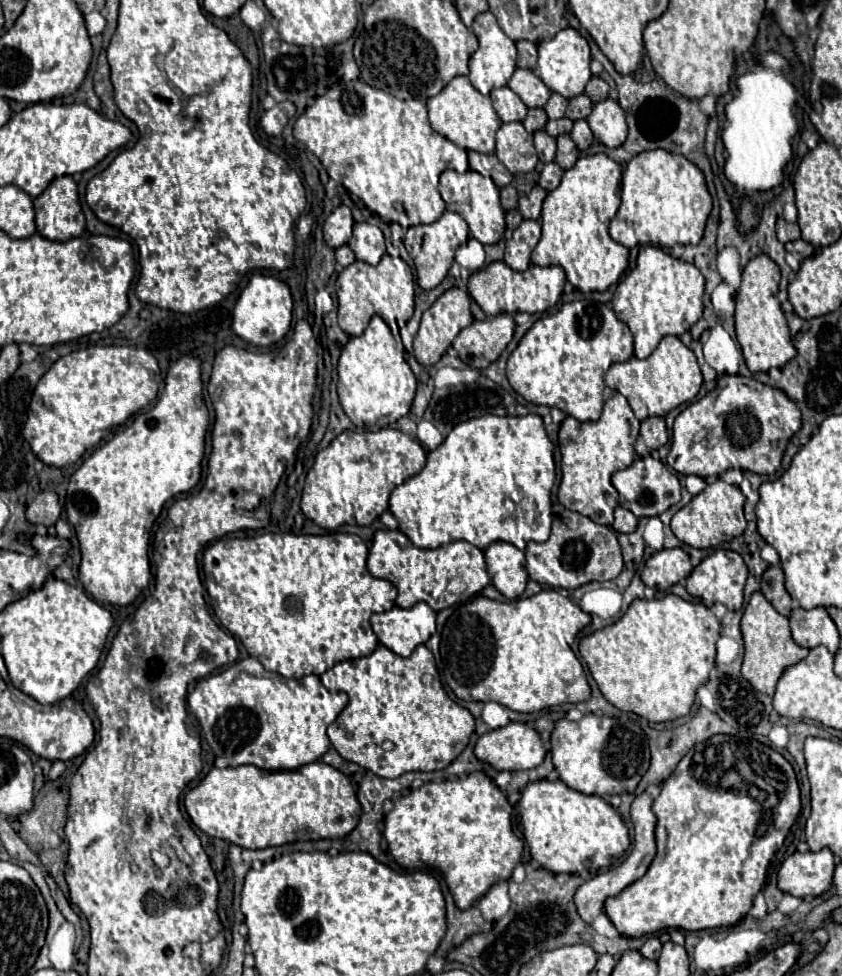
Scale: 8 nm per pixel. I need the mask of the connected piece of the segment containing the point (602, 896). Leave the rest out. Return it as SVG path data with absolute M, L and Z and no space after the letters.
M643 793L639 795L633 805L631 805L631 821L633 821L633 829L635 829L635 841L633 841L633 849L629 851L629 855L619 863L619 865L613 865L609 871L593 877L591 881L583 883L577 893L575 893L575 907L577 907L577 913L579 917L585 921L585 923L593 923L593 919L603 913L603 903L607 897L611 895L619 895L623 889L627 889L631 883L635 883L639 877L645 875L647 867L651 865L653 857L655 857L655 815L651 811L651 797L649 793Z

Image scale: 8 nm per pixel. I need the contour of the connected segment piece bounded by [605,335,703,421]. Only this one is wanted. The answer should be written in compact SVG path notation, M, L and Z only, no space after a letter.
M673 335L663 337L657 349L647 359L633 357L625 363L611 365L609 373L605 375L605 385L619 391L629 401L639 421L647 417L665 417L677 405L695 399L701 389L701 383L703 379L693 351L685 347L679 337Z

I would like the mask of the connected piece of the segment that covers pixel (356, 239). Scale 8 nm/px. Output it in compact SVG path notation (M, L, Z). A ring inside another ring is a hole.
M355 223L353 237L347 245L353 249L359 261L365 261L369 265L377 265L385 255L383 233L377 225L371 225L371 223Z

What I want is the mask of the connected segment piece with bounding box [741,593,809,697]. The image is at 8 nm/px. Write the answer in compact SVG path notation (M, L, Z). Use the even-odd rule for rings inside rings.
M753 593L749 605L747 605L745 613L743 613L743 619L741 619L741 633L743 633L743 641L745 641L745 659L743 659L741 675L757 691L773 697L775 685L777 685L779 677L783 675L783 671L787 667L793 667L799 661L803 661L809 651L799 647L793 641L787 617L779 615L775 611L775 607L763 597L763 593Z

